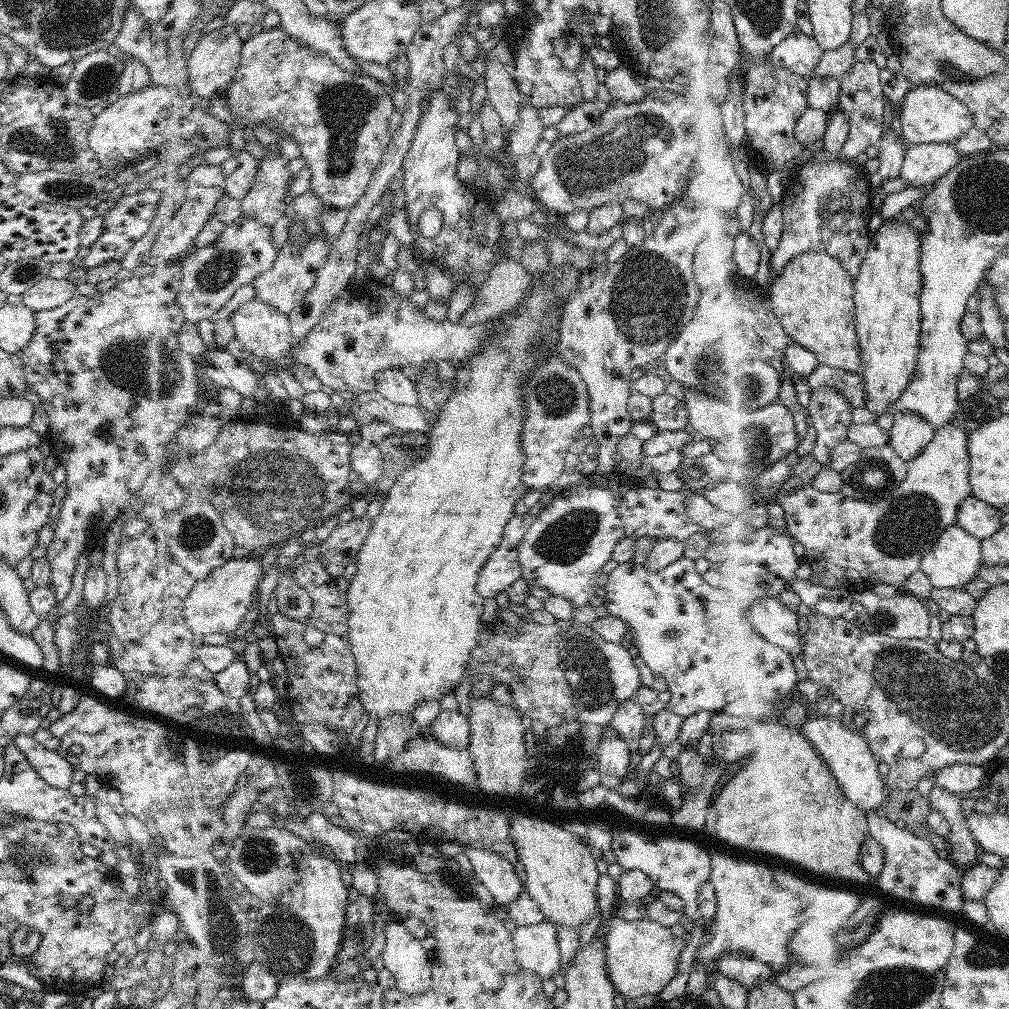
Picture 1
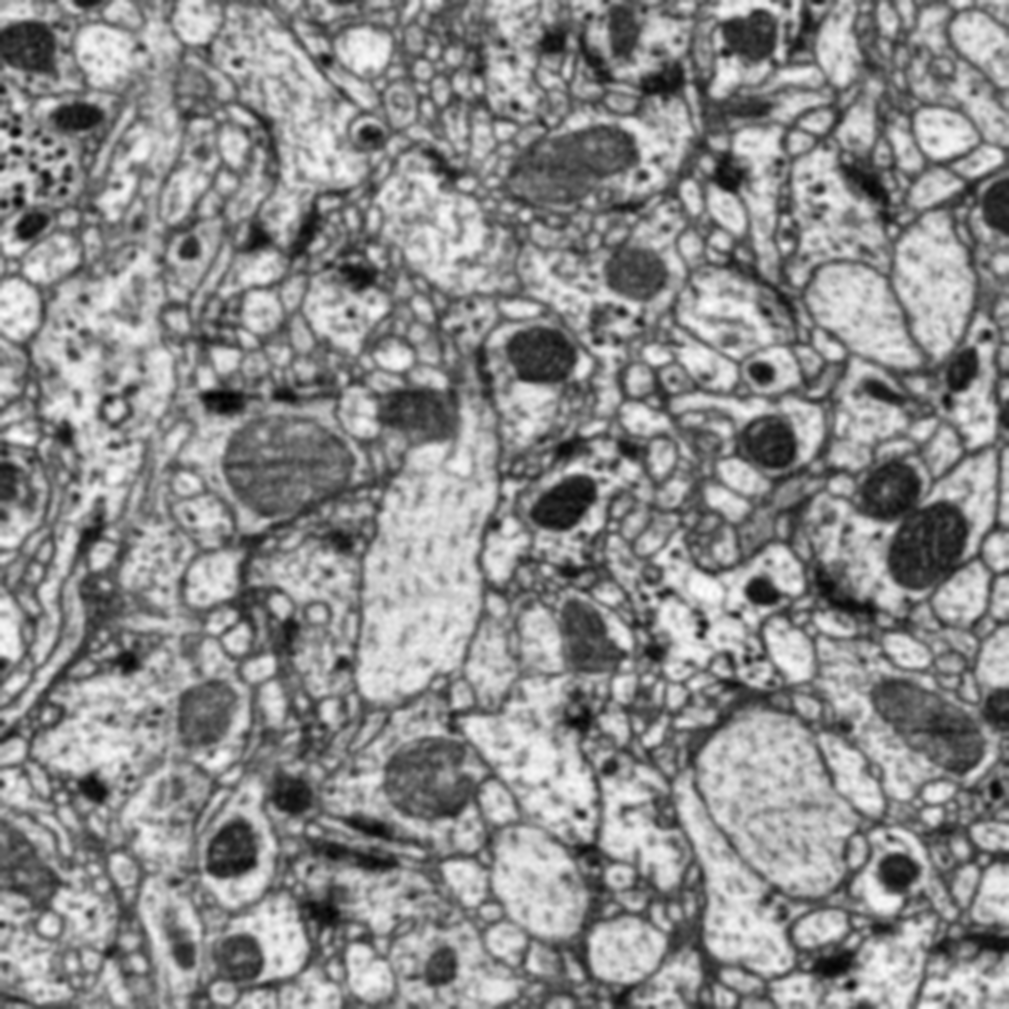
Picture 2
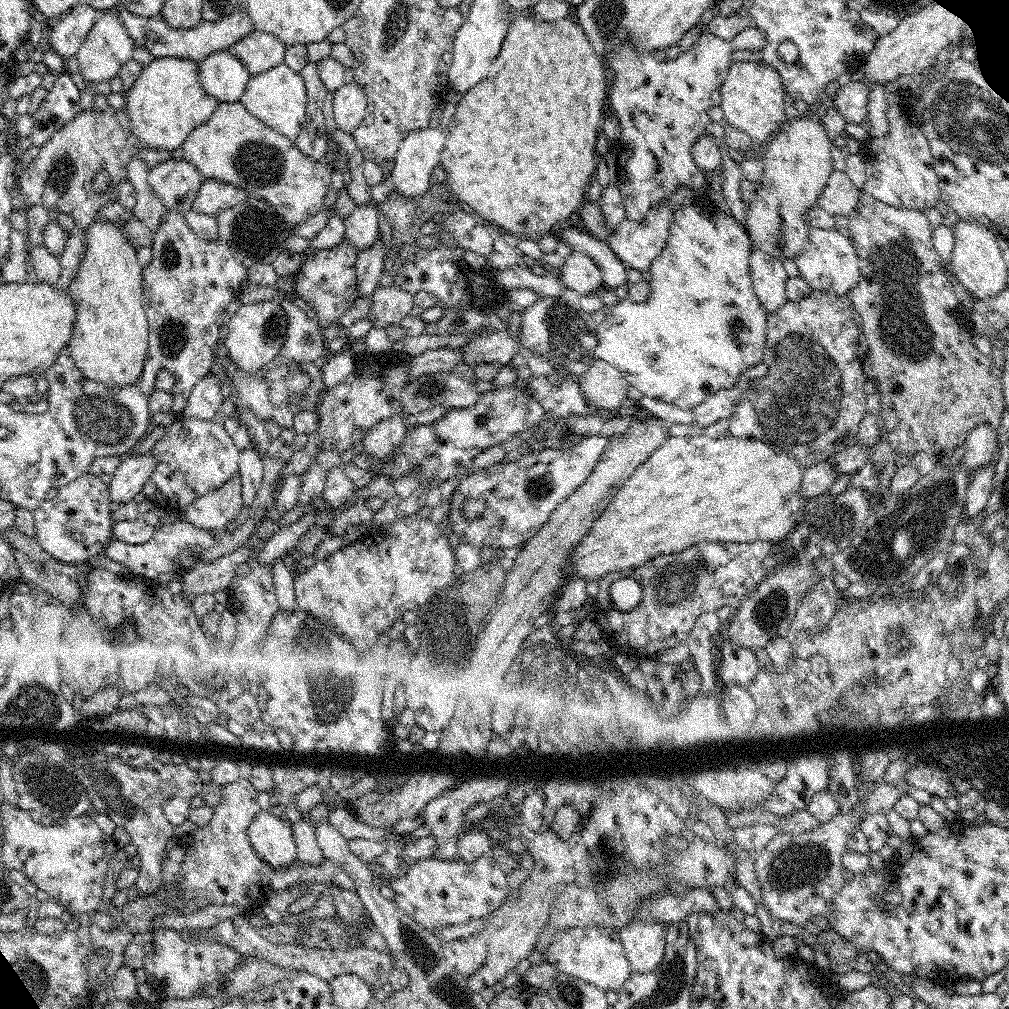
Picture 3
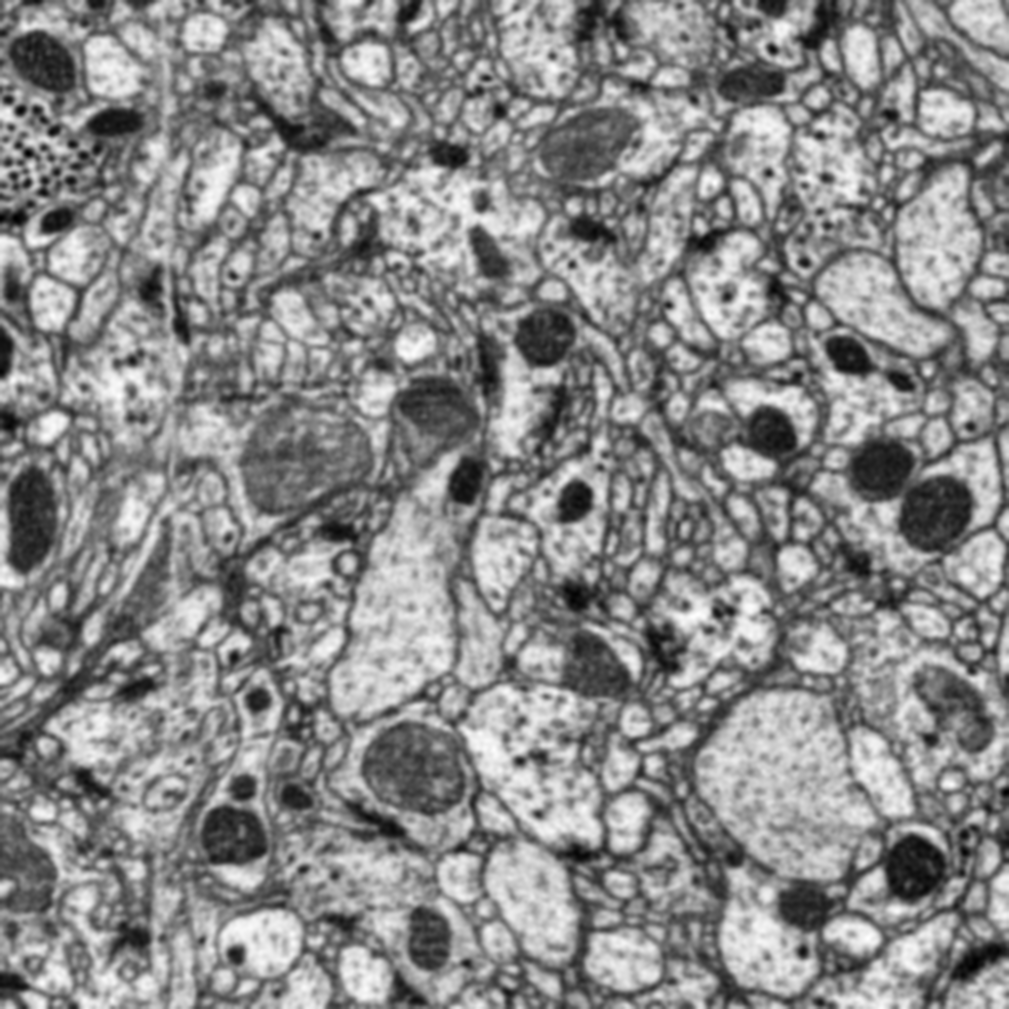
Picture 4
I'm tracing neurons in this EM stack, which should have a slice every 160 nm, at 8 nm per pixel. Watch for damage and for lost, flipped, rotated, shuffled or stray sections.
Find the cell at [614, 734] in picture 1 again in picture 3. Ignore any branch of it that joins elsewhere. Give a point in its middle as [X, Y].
[632, 243]

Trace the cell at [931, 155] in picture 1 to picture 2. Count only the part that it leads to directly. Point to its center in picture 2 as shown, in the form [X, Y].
[938, 184]

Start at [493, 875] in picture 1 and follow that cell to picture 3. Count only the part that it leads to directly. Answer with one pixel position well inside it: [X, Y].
[830, 264]

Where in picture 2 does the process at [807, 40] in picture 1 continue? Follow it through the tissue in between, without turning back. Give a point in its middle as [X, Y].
[811, 76]

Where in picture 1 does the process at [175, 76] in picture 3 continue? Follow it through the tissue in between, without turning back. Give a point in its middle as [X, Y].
[1006, 453]

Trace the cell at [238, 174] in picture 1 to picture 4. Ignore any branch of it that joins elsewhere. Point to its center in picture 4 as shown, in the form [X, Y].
[261, 163]

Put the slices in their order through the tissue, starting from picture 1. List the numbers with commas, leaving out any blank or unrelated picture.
1, 2, 4, 3

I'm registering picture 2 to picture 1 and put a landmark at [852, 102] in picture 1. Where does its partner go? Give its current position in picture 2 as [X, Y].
[861, 125]

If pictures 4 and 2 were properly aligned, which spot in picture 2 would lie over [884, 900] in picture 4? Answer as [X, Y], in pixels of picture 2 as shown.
[866, 901]

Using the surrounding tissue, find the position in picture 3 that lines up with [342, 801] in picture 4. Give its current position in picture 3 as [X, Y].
[869, 426]

